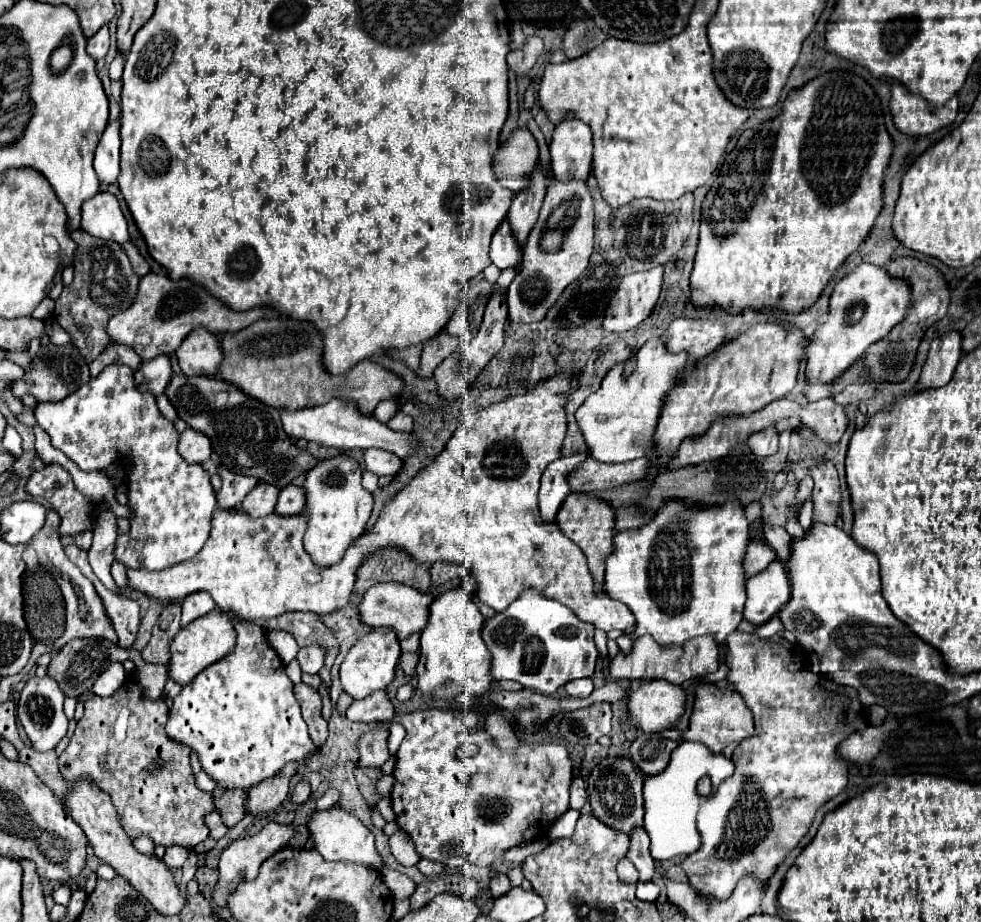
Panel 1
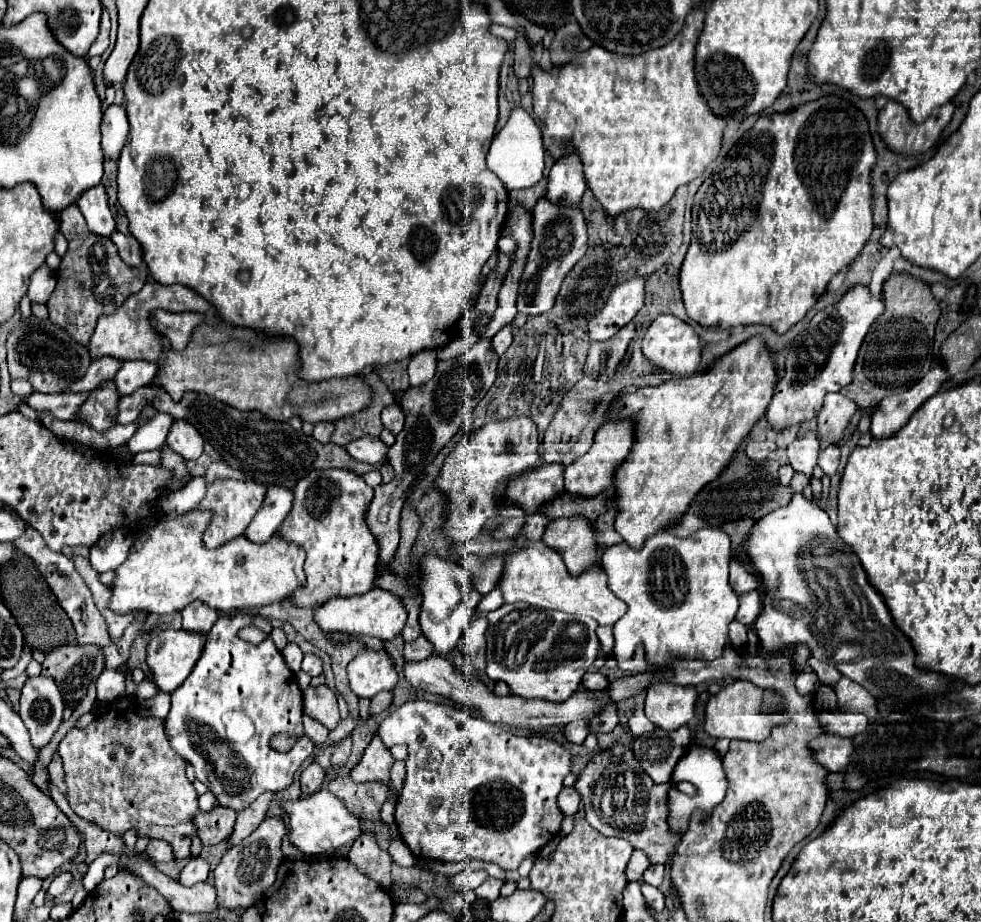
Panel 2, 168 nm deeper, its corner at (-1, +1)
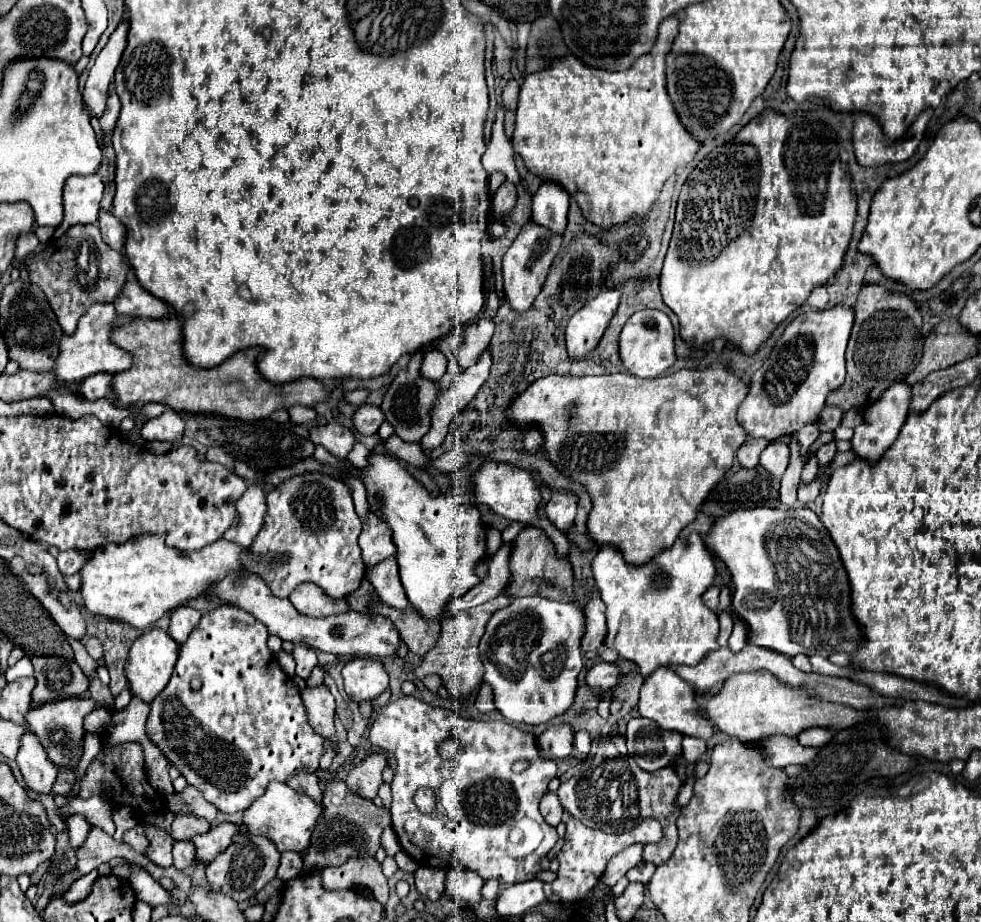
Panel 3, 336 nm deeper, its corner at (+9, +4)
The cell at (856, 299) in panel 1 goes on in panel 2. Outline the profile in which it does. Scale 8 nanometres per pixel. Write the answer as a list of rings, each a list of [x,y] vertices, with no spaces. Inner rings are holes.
[[[855,286],[837,304],[815,314],[803,334],[799,334],[799,342],[795,338],[787,352],[785,374],[777,380],[773,400],[767,408],[767,420],[771,428],[781,432],[815,418],[823,408],[825,394],[839,392],[851,384],[861,342],[869,326],[883,310],[883,300],[879,296],[871,296],[867,286]]]

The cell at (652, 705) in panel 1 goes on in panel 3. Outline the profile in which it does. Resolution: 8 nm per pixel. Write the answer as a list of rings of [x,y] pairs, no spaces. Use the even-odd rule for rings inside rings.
[[[659,667],[645,679],[637,709],[641,717],[653,719],[663,729],[673,729],[683,735],[693,735],[693,737],[703,737],[703,739],[709,739],[713,735],[711,723],[697,711],[697,705],[693,699],[693,687],[667,667]]]

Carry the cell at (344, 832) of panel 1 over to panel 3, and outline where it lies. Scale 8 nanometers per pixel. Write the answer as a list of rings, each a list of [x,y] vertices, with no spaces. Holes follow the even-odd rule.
[[[273,781],[267,791],[243,813],[243,825],[249,833],[263,833],[275,841],[277,849],[283,851],[305,851],[311,845],[313,829],[325,815],[325,805],[317,803],[309,795],[295,793],[285,783]]]

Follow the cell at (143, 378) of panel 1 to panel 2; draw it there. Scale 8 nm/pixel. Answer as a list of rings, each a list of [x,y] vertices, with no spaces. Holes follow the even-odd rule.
[[[123,362],[113,382],[119,394],[133,394],[137,388],[147,386],[157,374],[157,364],[151,362]]]

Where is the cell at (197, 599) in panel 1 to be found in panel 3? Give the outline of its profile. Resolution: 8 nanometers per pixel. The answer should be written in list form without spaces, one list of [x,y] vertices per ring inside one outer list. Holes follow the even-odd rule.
[[[179,607],[177,611],[171,613],[169,635],[171,635],[177,643],[187,641],[189,633],[197,627],[199,619],[201,619],[201,611],[193,609],[193,607]]]

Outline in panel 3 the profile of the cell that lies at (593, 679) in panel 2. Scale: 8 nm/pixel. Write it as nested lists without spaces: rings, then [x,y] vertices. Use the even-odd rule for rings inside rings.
[[[597,663],[589,669],[587,673],[587,685],[591,687],[591,691],[595,691],[597,695],[603,695],[607,691],[611,691],[617,685],[619,679],[619,669],[613,663]]]

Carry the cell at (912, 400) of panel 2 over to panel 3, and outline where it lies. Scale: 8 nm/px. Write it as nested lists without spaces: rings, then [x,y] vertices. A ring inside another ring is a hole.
[[[905,381],[895,383],[893,387],[889,387],[865,413],[863,417],[863,425],[855,427],[855,435],[851,439],[851,447],[855,451],[855,455],[865,457],[867,461],[877,461],[881,459],[883,451],[893,445],[893,441],[897,439],[907,415],[909,415],[909,405],[911,405],[911,385],[907,385]]]

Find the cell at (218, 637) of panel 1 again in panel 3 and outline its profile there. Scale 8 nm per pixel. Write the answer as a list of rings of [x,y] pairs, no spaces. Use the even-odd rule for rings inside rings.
[[[157,627],[143,633],[133,643],[133,647],[129,651],[129,659],[125,663],[125,675],[129,681],[131,693],[135,697],[141,697],[145,703],[151,703],[155,699],[155,695],[161,693],[165,689],[165,685],[169,683],[177,657],[179,657],[179,643],[175,643],[169,633],[165,633],[163,629],[157,629]]]

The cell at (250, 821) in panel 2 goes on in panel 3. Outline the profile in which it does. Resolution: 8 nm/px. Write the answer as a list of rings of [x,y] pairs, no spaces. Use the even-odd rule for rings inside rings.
[[[219,823],[217,827],[211,827],[203,835],[195,835],[193,845],[197,847],[197,861],[209,863],[213,861],[221,851],[225,851],[231,843],[231,839],[239,833],[237,823]]]

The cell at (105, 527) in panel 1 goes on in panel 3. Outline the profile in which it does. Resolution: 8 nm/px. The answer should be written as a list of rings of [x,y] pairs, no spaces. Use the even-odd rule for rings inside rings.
[[[63,551],[57,557],[59,571],[63,575],[73,575],[73,573],[77,573],[87,563],[87,559],[89,559],[89,555],[81,553],[81,551]]]

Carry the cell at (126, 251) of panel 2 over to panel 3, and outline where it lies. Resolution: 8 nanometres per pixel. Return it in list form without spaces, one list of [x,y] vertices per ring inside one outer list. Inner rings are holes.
[[[105,211],[99,213],[97,225],[99,225],[99,229],[101,229],[101,235],[103,235],[105,243],[107,243],[111,249],[123,253],[123,249],[125,249],[125,239],[127,239],[127,229],[125,229],[111,213],[105,213]]]

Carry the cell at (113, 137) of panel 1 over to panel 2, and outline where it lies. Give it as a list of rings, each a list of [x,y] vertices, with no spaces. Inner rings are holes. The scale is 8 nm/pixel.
[[[113,104],[105,114],[103,114],[103,124],[101,124],[101,146],[107,158],[117,160],[121,146],[125,144],[129,132],[129,122],[127,122],[127,114],[125,114],[125,106],[123,104]]]

